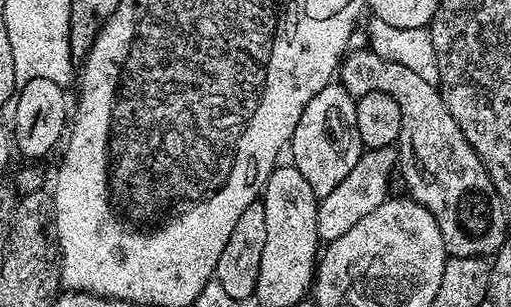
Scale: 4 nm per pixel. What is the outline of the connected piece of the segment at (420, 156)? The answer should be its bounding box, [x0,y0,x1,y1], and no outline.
[340,47,490,247]

